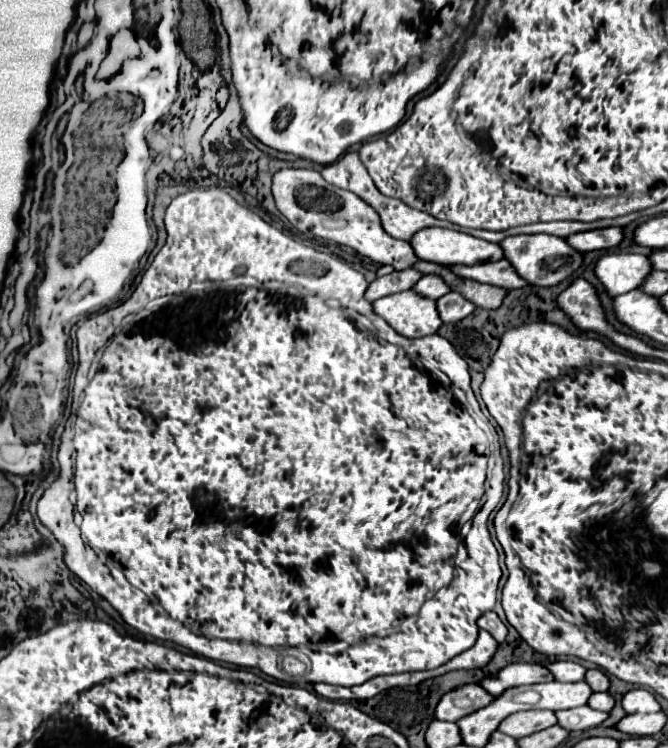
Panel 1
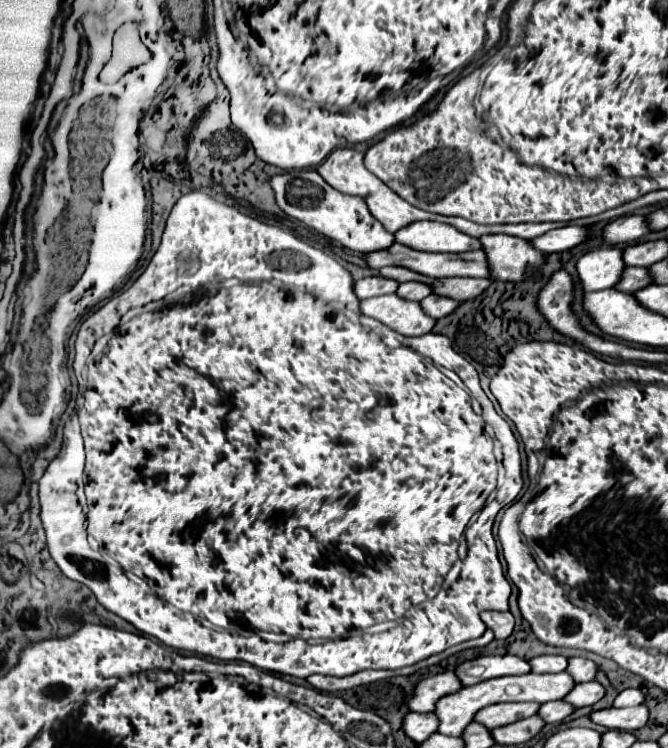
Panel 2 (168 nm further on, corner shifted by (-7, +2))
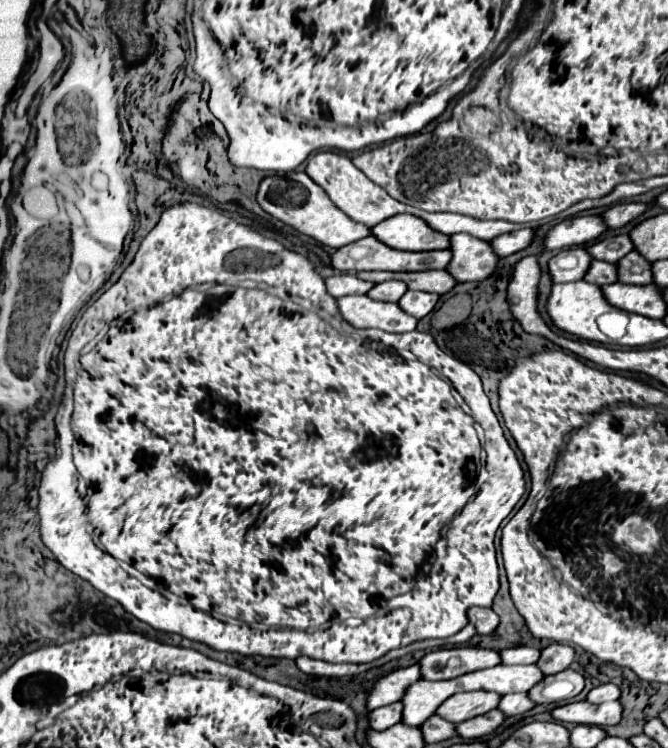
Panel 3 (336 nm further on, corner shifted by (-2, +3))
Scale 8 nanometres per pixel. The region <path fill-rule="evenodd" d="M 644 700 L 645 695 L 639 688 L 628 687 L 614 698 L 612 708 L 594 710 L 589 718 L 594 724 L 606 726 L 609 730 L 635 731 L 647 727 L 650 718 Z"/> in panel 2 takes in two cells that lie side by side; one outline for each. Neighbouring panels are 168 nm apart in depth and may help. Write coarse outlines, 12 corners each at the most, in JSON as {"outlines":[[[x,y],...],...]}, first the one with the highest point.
{"outlines":[[[628,687],[614,698],[616,708],[643,704],[639,688]],[[644,704],[602,708],[590,712],[594,724],[609,730],[647,727]]]}

